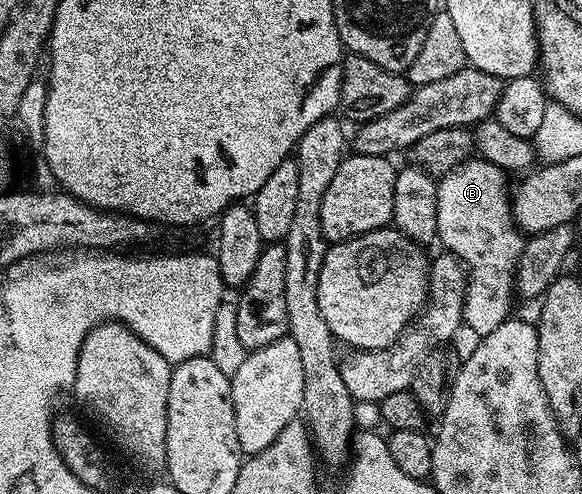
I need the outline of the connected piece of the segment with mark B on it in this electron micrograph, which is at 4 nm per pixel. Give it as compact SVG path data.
M471 157L437 180L437 240L447 252L454 254L468 271L468 285L463 301L463 324L481 337L509 318L515 294L517 263L524 249L525 236L512 217L509 176L505 170L481 157Z

